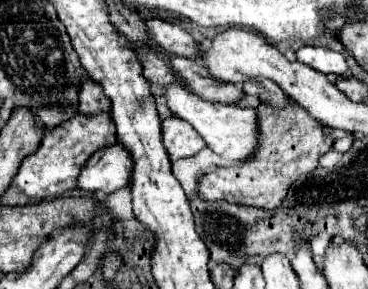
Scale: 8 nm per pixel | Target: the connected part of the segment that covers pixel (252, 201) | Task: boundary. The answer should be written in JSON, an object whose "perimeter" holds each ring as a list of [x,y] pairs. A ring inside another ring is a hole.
{"perimeter":[[[260,103],[256,107],[256,117],[260,131],[256,151],[242,165],[216,167],[212,173],[202,175],[198,193],[204,201],[226,201],[272,211],[284,201],[288,187],[302,175],[314,171],[318,159],[332,147],[332,139],[324,135],[322,125],[300,107],[292,107],[292,113],[280,113]]]}

